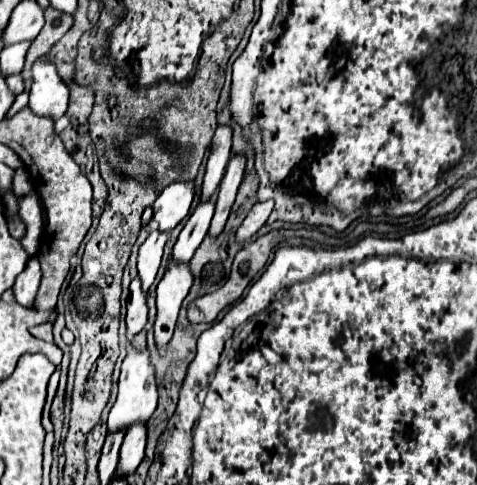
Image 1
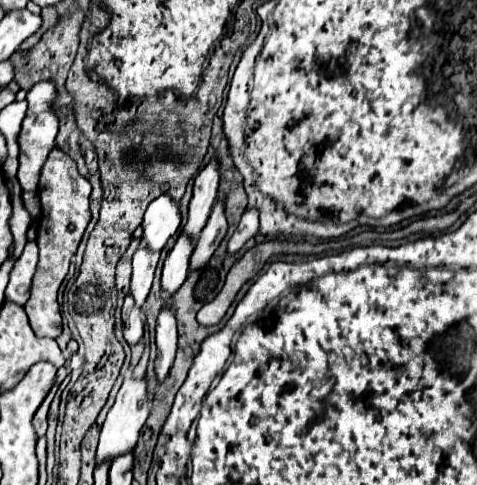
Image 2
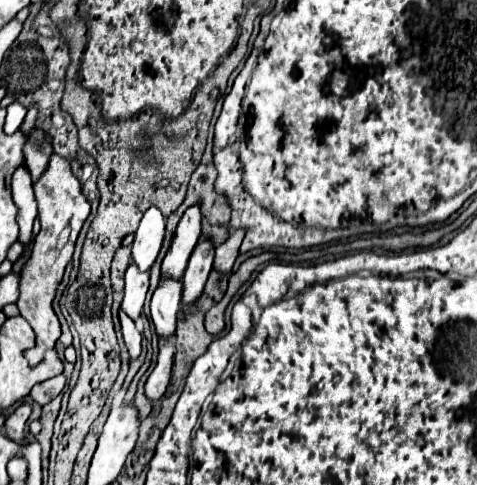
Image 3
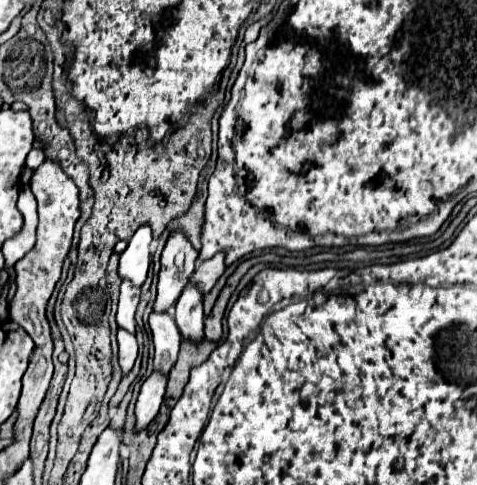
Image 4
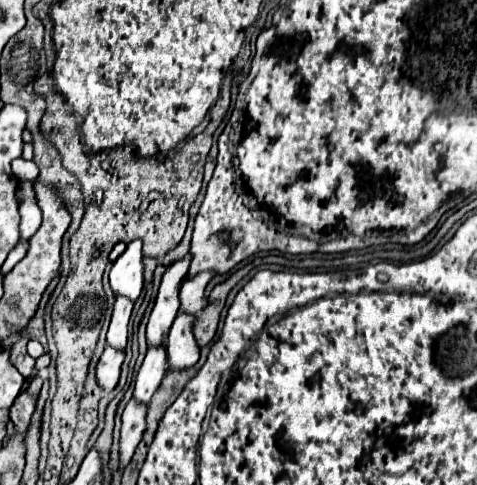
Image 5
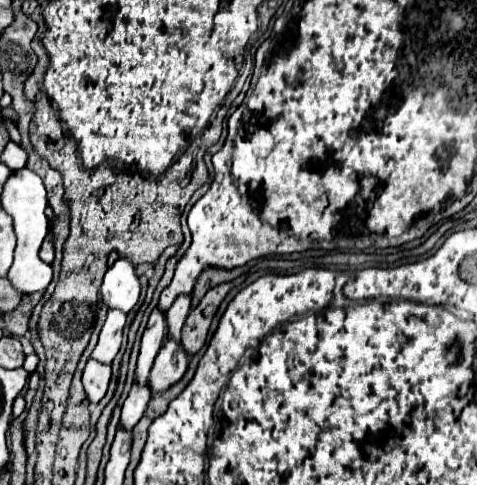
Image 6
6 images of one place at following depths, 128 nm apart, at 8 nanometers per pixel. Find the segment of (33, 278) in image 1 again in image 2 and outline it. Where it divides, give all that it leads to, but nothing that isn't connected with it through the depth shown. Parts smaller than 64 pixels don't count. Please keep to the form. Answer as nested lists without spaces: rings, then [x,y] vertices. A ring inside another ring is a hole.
[[[28,242],[24,246],[22,256],[14,262],[14,268],[10,272],[6,300],[12,300],[14,304],[20,304],[20,306],[26,304],[30,296],[30,284],[36,272],[36,264],[38,264],[38,246],[36,242]]]

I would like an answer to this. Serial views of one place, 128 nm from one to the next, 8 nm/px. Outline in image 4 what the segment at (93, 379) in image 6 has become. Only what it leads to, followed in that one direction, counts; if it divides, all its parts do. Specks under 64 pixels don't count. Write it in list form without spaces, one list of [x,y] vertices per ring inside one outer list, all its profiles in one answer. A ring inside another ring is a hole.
[[[118,330],[118,364],[120,364],[120,370],[122,370],[122,376],[126,376],[132,366],[134,366],[134,360],[138,356],[138,344],[136,344],[136,338],[134,334],[126,332],[126,330]]]

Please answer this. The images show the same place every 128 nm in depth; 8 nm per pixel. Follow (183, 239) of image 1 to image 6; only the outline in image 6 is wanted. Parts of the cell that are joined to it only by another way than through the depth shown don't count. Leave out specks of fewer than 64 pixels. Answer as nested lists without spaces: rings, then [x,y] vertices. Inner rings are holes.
[[[134,384],[132,390],[130,390],[130,394],[128,394],[128,398],[126,398],[126,402],[124,402],[124,406],[122,406],[120,428],[132,430],[138,424],[138,420],[142,418],[148,402],[150,402],[150,390],[148,390],[148,386],[136,386]]]

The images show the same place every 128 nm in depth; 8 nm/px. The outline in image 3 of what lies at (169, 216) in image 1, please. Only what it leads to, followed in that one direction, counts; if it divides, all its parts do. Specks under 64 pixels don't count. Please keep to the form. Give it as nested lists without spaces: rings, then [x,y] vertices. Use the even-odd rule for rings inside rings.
[[[148,208],[142,216],[132,242],[132,262],[140,268],[140,272],[150,270],[150,266],[154,264],[162,246],[164,226],[166,220],[158,208]]]

